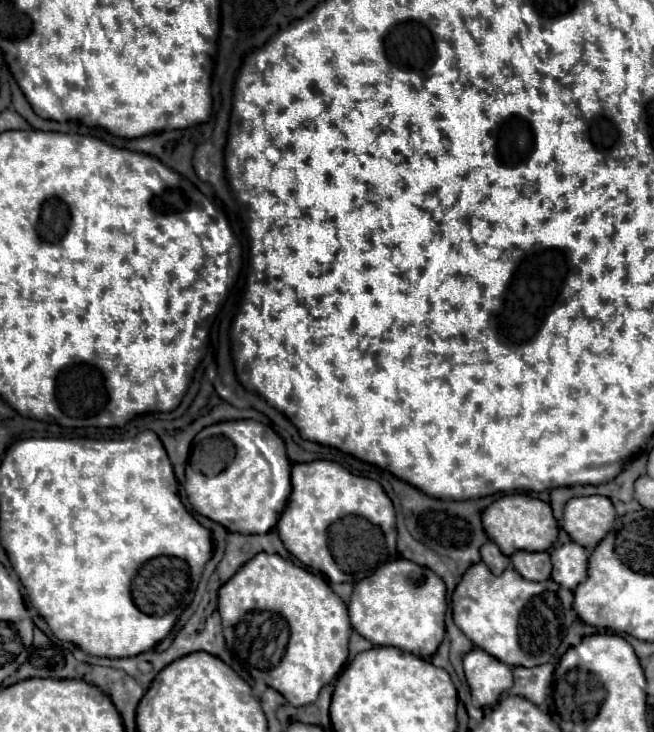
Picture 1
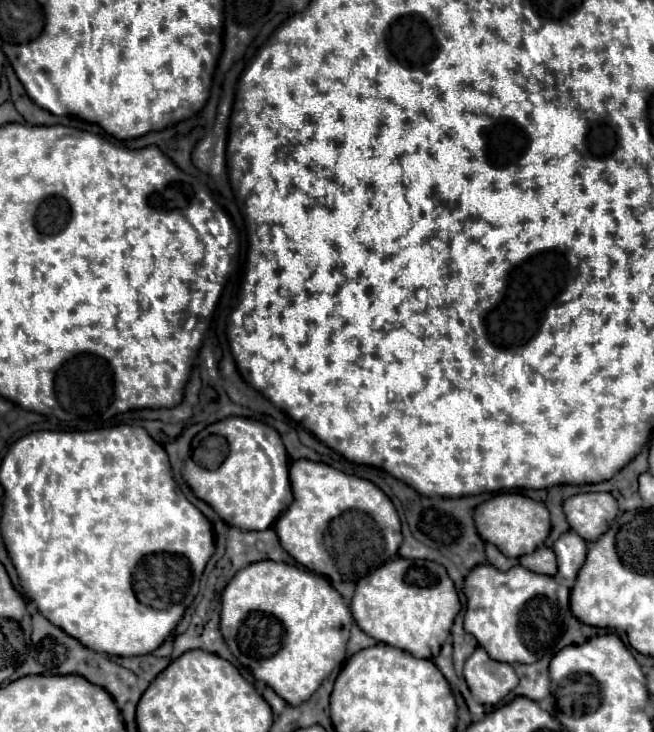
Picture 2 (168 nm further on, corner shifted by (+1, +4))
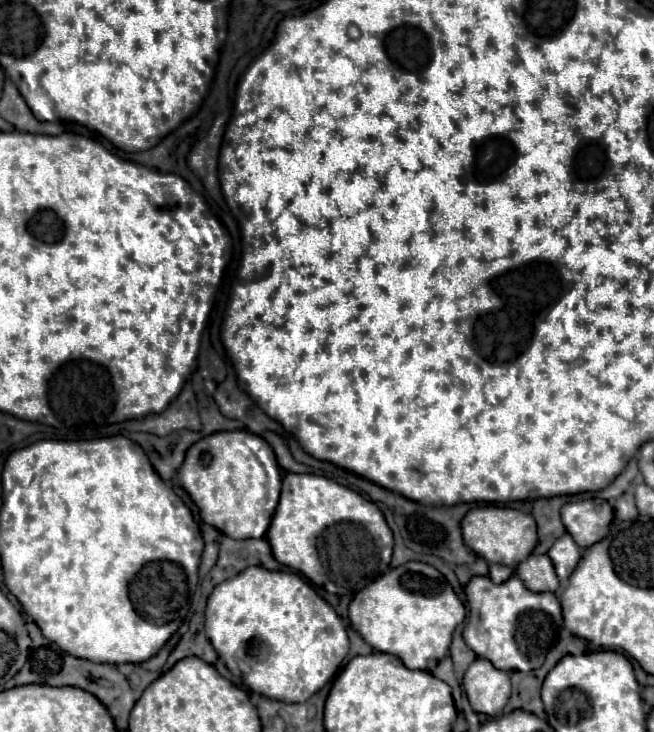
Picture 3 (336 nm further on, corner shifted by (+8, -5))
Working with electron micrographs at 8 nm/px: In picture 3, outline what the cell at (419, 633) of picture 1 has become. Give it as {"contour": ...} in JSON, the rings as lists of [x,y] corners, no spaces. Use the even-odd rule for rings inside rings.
{"contour":[[[406,562],[398,568],[388,570],[384,576],[368,584],[368,588],[362,588],[350,602],[348,618],[352,628],[364,638],[366,644],[370,644],[378,652],[394,654],[398,656],[406,668],[416,670],[434,670],[436,664],[446,656],[452,632],[458,624],[464,622],[466,608],[462,600],[456,596],[456,592],[444,582],[442,574],[424,562]]]}

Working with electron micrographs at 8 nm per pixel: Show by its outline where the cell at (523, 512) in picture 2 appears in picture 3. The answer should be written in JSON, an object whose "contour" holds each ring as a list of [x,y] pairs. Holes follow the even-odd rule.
{"contour":[[[482,506],[470,510],[462,520],[462,536],[464,544],[486,562],[496,562],[512,568],[524,562],[538,542],[534,518],[522,510],[504,506]]]}

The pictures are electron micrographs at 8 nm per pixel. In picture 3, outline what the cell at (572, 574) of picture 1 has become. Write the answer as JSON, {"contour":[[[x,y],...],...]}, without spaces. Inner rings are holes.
{"contour":[[[564,534],[560,536],[552,548],[548,550],[548,556],[552,558],[554,562],[554,568],[556,568],[556,574],[560,578],[560,586],[564,588],[568,584],[568,578],[570,574],[574,572],[578,560],[580,560],[580,548],[576,546],[576,542],[572,540],[572,536]]]}

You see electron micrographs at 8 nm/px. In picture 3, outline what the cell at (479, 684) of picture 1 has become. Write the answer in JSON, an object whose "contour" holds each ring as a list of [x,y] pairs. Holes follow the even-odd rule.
{"contour":[[[476,658],[464,674],[462,686],[474,712],[498,716],[510,698],[510,676],[494,668],[488,660]]]}

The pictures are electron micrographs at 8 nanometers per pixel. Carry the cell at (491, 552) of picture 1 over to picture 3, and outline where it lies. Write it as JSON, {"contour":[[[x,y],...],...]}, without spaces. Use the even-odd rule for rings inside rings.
{"contour":[[[490,564],[490,574],[488,574],[488,576],[490,576],[496,584],[508,580],[512,574],[514,574],[514,570],[512,570],[510,566],[504,566],[504,564]]]}

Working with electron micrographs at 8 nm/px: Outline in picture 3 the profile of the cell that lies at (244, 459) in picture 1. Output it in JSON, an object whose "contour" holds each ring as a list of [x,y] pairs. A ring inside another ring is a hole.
{"contour":[[[216,432],[194,442],[178,470],[182,488],[200,508],[206,524],[218,528],[234,540],[264,538],[278,504],[282,476],[270,444],[248,432]]]}

